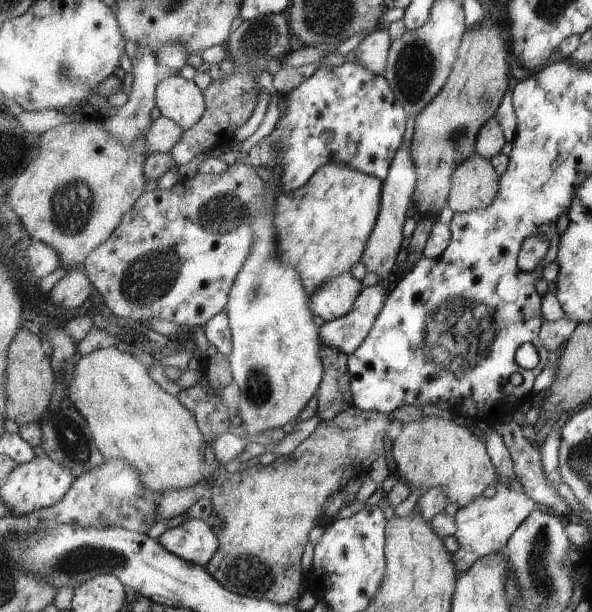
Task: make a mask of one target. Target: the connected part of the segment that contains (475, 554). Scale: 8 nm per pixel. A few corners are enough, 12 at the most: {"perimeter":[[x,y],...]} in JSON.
{"perimeter":[[500,485],[458,508],[458,577],[502,553],[540,503]]}

